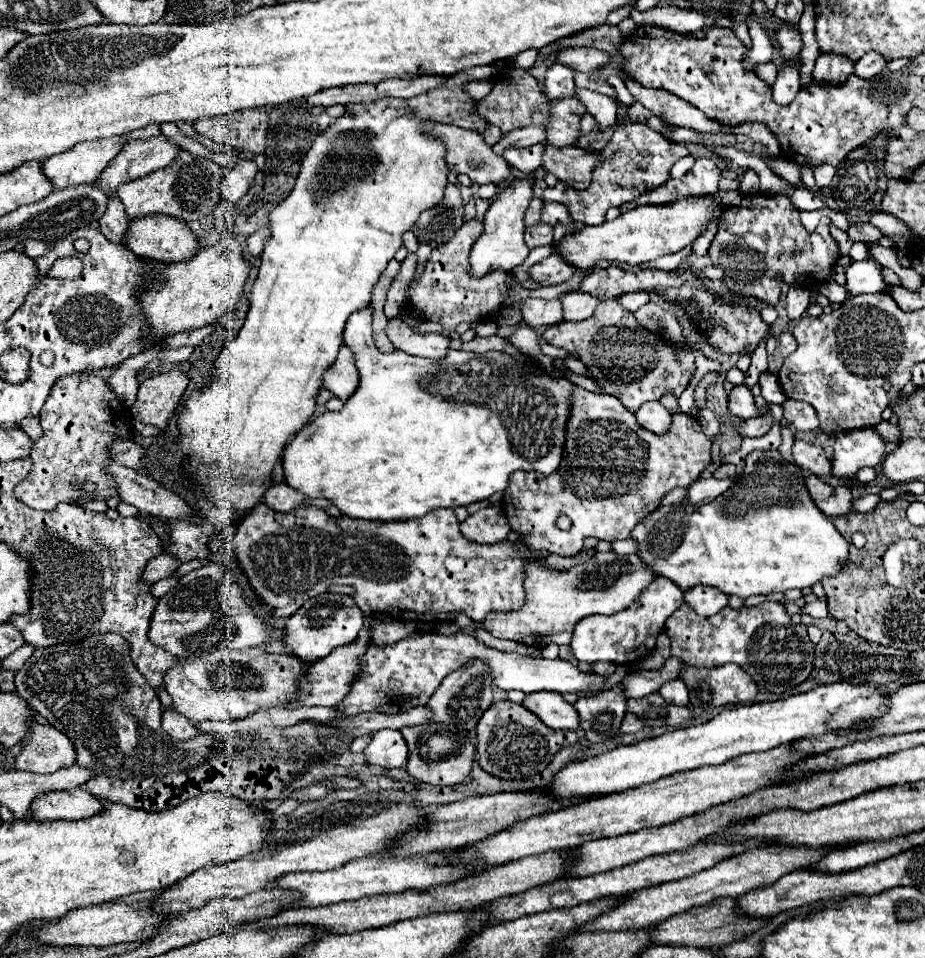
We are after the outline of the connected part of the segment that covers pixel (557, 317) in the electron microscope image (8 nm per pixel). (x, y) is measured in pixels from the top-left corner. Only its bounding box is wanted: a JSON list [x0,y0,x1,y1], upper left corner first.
[522,298,562,328]

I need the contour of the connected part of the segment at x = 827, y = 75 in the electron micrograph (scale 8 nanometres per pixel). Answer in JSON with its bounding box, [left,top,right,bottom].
[812,52,854,84]

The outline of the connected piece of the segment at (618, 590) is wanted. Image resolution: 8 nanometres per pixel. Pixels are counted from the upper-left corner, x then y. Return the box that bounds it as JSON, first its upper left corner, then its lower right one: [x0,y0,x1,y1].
[484,552,658,648]

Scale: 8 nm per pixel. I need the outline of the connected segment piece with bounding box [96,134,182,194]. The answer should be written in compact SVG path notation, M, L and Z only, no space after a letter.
M164 134L152 136L148 140L132 140L122 148L116 160L112 160L112 164L96 180L96 184L100 184L106 192L114 194L120 184L166 168L176 160L180 152L182 148L178 146L178 142Z

